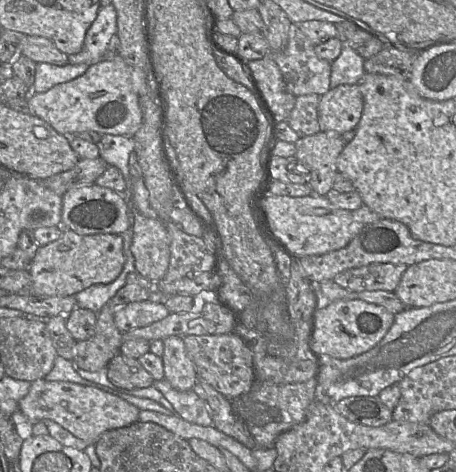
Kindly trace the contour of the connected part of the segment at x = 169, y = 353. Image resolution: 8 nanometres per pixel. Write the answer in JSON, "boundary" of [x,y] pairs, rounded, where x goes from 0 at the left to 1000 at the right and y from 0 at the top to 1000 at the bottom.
{"boundary":[[[373,712],[355,722],[360,744],[353,758],[360,803],[393,828],[423,826],[432,814],[434,794],[408,744],[401,714]]]}

